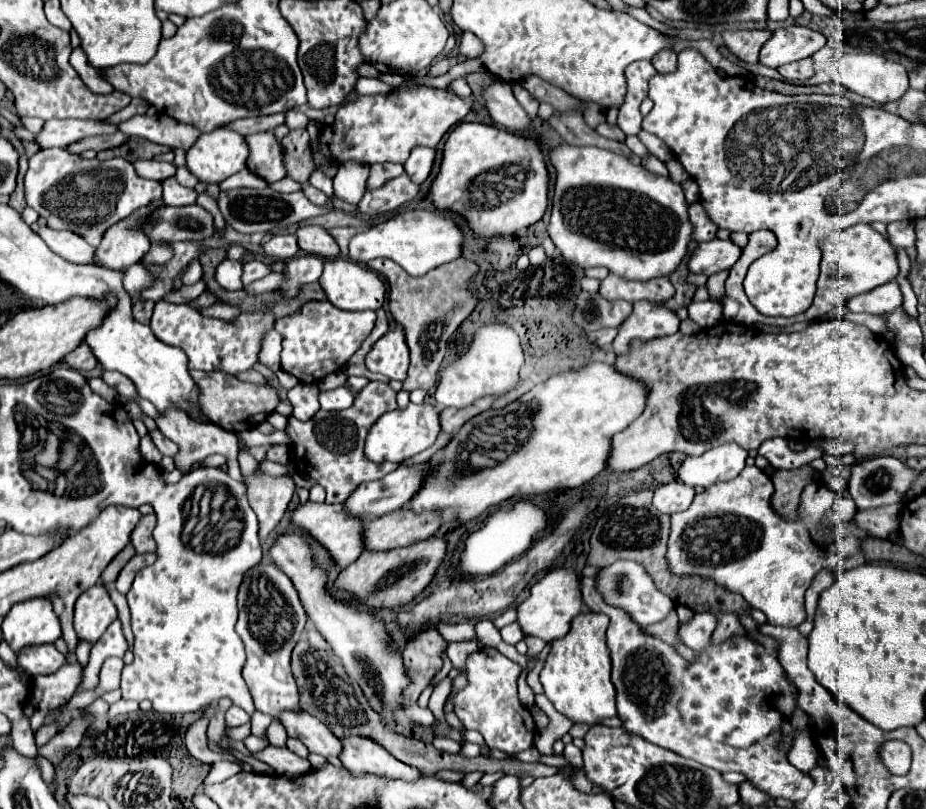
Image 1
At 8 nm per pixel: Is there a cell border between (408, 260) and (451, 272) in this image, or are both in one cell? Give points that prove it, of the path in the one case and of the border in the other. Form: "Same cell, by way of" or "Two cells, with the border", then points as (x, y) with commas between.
Two cells, with the border (381, 258), (391, 259), (402, 267), (404, 271), (407, 271), (407, 274), (414, 277), (425, 275), (428, 271), (461, 258)

